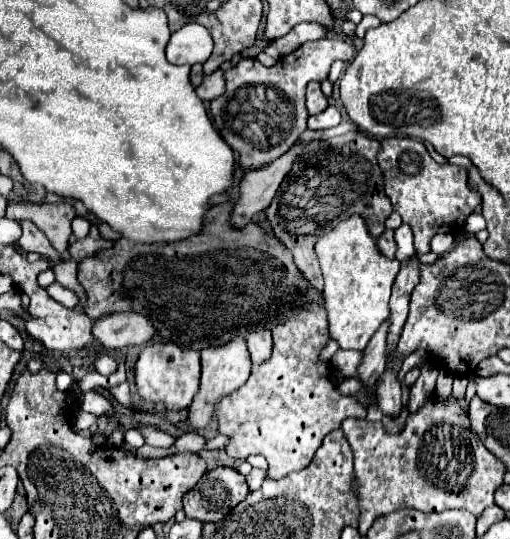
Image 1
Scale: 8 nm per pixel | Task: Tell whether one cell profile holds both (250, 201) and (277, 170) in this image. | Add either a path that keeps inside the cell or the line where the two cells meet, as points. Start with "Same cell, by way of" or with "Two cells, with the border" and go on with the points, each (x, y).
Same cell, by way of (261, 183)

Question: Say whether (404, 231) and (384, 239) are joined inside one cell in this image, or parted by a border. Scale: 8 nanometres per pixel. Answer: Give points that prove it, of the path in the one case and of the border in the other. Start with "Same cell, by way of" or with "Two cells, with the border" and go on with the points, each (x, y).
Two cells, with the border (394, 231), (394, 237), (397, 241), (396, 259)

